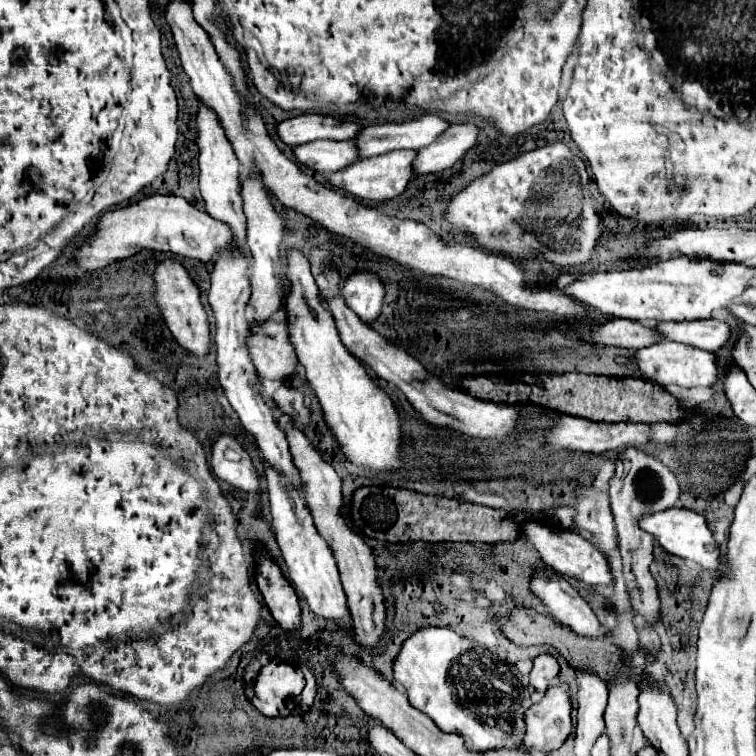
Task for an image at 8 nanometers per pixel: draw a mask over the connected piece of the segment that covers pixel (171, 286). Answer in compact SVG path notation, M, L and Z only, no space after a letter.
M174 257L162 259L156 265L154 271L154 285L156 285L156 295L154 301L164 317L166 327L170 329L170 333L174 335L174 339L188 351L196 353L196 355L206 355L210 349L210 329L208 329L208 317L206 311L200 303L200 291L194 285L194 281L190 279L188 271L182 267L182 263Z

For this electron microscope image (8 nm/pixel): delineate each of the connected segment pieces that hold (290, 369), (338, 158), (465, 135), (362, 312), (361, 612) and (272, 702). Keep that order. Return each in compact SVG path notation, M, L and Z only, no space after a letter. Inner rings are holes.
M278 309L266 323L250 323L252 335L248 335L246 345L248 345L248 353L252 359L252 365L256 367L258 375L264 385L264 390L268 395L272 394L281 385L282 379L286 379L288 375L296 373L296 355L294 355L294 347L288 341L288 331L286 331L286 313L284 309ZM276 379L276 380L271 380Z
M310 141L294 149L298 161L324 175L342 171L360 161L360 149L352 141Z
M476 123L450 125L448 131L444 131L444 135L436 139L436 143L418 151L414 161L414 173L428 175L450 169L478 143L480 131L482 129Z
M354 271L350 273L350 277L346 279L346 293L344 299L348 299L348 305L362 317L374 321L380 315L380 307L384 301L384 283L380 281L380 277L374 271Z
M280 415L278 425L286 433L292 461L300 473L302 495L304 495L306 507L312 513L312 519L314 519L314 525L316 525L320 537L328 543L328 547L334 553L334 559L336 559L336 565L340 571L340 581L342 581L344 593L348 597L348 607L350 607L356 639L360 641L362 647L376 647L386 631L386 627L384 627L384 617L386 617L384 597L382 597L382 591L378 587L378 575L376 575L376 565L374 565L374 557L372 557L370 547L364 543L362 533L358 533L350 525L348 517L340 515L340 509L342 509L340 477L334 471L334 467L328 461L324 461L322 453L310 443L310 439L304 435L304 431L300 431L296 427L292 417Z
M266 653L258 655L262 663L258 677L254 681L252 705L268 715L278 717L304 689L304 675L300 668L287 661L274 661Z

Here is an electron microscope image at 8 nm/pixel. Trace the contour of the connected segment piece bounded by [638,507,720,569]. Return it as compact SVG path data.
M666 509L666 511L658 511L652 515L644 515L638 521L640 529L650 533L662 547L666 553L670 555L678 555L690 561L696 561L698 565L702 565L704 569L718 569L718 545L706 525L706 519L690 509Z

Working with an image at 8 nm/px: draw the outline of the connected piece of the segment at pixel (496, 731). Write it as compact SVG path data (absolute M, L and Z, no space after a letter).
M426 627L410 635L392 663L394 679L408 691L408 701L418 711L426 713L442 731L464 737L472 751L488 751L498 747L516 747L524 735L524 711L532 705L528 675L508 661L508 649L482 649L450 629Z

